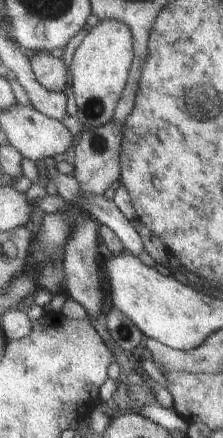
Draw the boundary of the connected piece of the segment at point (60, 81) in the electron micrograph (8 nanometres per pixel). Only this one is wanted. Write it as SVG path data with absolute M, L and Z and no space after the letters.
M43 51L33 56L31 64L37 80L45 88L55 92L66 90L72 73L63 58L56 58L50 51Z

